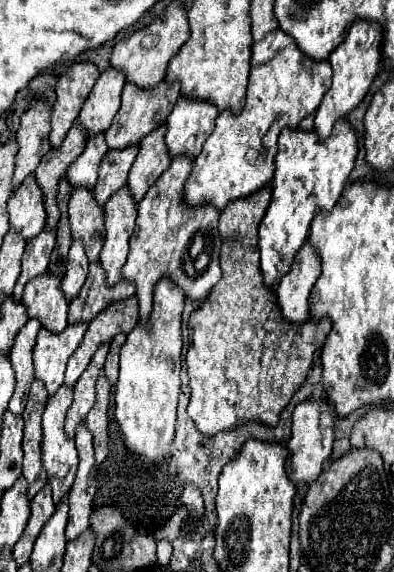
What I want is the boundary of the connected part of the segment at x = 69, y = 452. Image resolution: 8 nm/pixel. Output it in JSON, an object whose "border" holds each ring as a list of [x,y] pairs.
{"border":[[[61,385],[61,389],[49,397],[45,413],[43,413],[43,443],[41,443],[41,451],[43,451],[43,465],[47,469],[47,481],[51,483],[53,489],[53,501],[59,503],[59,499],[71,489],[73,479],[75,479],[75,471],[77,471],[77,449],[75,449],[75,441],[73,437],[65,437],[65,413],[69,409],[73,401],[73,389],[65,389],[65,385]]]}

